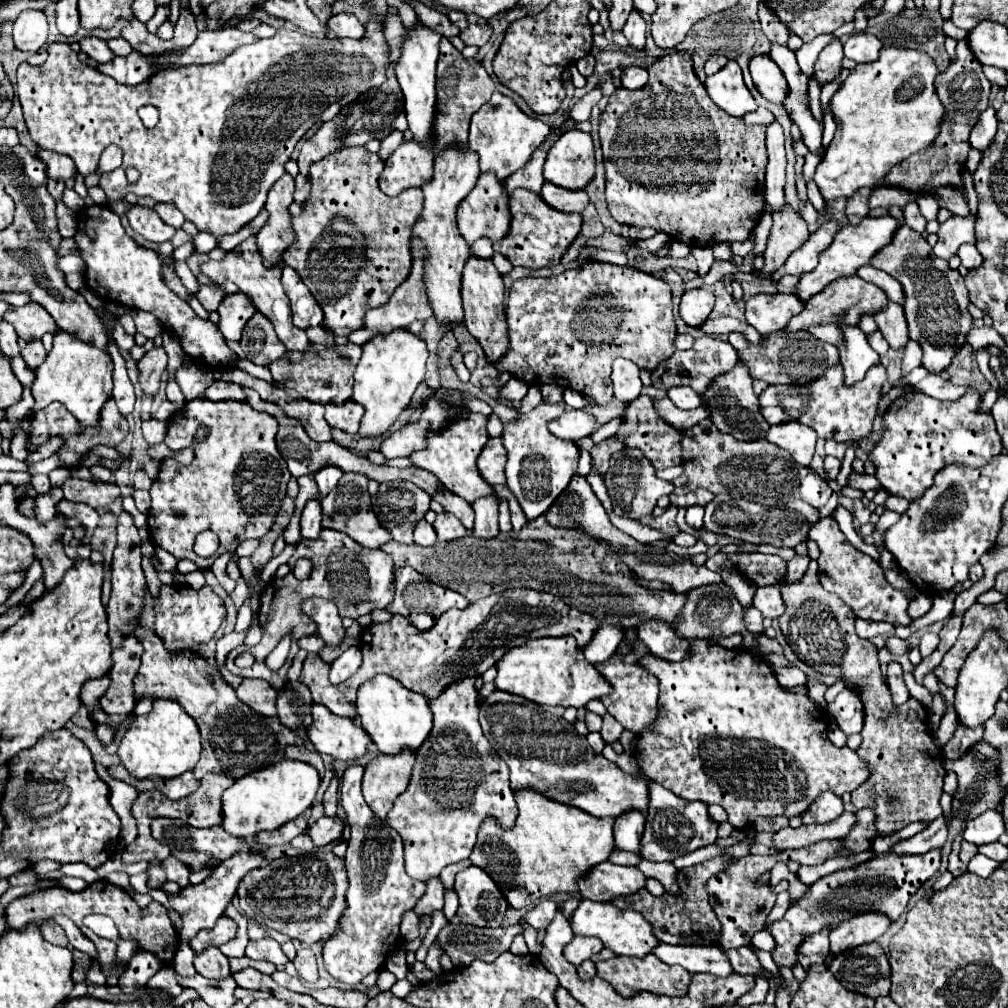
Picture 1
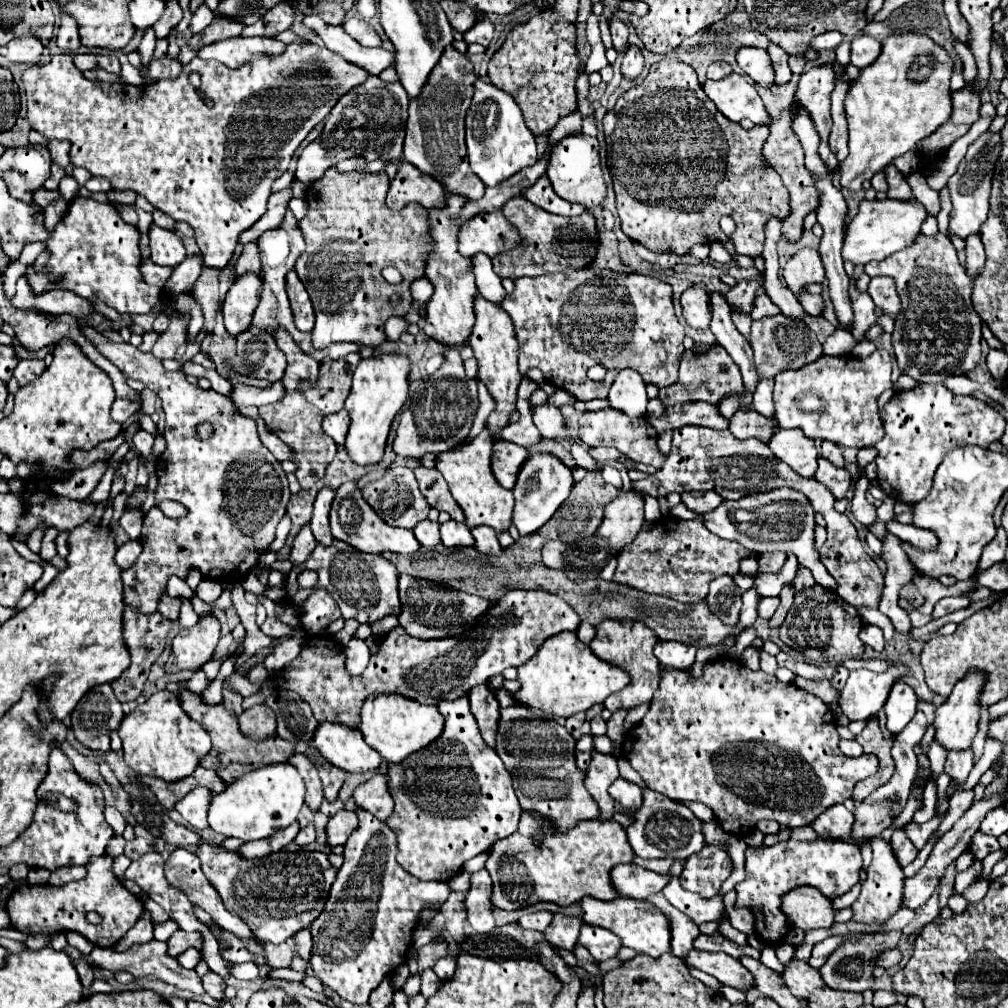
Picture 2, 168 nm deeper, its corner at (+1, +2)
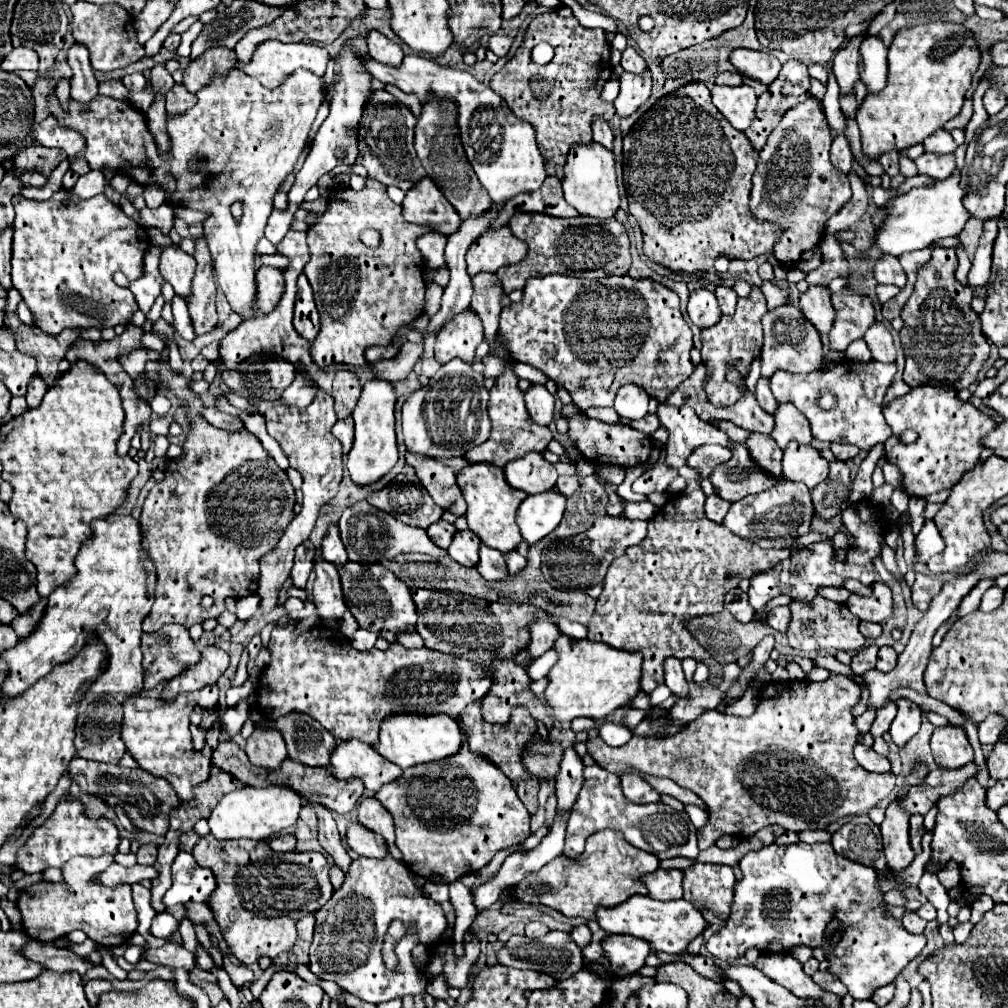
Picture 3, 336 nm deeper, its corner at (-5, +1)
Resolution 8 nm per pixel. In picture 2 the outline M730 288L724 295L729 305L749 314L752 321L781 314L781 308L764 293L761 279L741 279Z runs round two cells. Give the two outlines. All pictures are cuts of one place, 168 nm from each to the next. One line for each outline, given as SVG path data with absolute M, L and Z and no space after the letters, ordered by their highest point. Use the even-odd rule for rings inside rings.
M741 279L730 288L724 295L729 305L733 309L749 314L755 296L758 295L758 292L763 291L763 282L761 283L761 279Z
M764 291L758 292L758 295L755 296L755 300L753 300L752 310L749 313L752 321L757 321L764 317L773 317L779 314L781 314L781 308L777 307L777 304L771 301L769 295L764 293Z

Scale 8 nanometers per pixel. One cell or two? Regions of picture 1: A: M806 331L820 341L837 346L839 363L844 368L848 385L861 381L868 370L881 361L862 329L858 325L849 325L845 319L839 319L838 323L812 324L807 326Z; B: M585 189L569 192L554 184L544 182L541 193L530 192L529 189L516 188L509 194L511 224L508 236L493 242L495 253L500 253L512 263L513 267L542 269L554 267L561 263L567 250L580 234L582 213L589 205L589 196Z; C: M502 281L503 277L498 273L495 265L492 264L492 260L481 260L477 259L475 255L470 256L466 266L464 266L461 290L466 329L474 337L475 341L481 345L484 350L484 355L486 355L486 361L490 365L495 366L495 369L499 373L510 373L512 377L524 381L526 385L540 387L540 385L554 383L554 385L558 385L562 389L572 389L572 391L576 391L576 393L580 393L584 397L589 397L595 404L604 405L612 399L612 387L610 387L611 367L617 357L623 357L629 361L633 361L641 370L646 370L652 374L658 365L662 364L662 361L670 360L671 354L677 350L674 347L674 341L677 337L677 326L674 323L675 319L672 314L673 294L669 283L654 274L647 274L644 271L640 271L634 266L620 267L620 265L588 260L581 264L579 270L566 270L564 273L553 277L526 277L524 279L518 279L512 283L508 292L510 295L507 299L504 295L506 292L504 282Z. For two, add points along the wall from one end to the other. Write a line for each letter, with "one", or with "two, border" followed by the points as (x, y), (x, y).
A: two, border (837, 323), (838, 330), (842, 335), (842, 342), (837, 346)
B: two, border (539, 194), (540, 198), (551, 208), (566, 213), (578, 212), (581, 214)
C: two, border (506, 299), (504, 311), (509, 342), (505, 355), (494, 365)

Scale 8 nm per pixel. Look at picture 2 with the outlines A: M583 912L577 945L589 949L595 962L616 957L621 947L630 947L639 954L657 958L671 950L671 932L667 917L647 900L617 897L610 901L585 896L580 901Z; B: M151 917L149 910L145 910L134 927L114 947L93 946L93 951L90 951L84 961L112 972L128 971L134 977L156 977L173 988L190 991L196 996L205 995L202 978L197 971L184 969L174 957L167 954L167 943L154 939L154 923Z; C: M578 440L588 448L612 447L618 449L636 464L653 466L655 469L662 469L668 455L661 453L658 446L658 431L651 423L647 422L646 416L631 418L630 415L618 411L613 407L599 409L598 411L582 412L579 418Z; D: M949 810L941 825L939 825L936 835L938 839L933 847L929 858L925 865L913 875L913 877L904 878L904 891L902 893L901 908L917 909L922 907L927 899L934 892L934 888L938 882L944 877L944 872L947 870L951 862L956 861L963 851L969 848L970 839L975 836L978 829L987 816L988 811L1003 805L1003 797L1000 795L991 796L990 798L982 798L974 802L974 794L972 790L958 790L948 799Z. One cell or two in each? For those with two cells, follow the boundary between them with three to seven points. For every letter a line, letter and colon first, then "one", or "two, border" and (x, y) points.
A: two, border (583, 924), (601, 926), (610, 930), (619, 939), (622, 946)
B: two, border (153, 939), (150, 938), (146, 941), (134, 943), (123, 951), (117, 951), (114, 947)
C: one
D: two, border (974, 802), (956, 821), (938, 837)

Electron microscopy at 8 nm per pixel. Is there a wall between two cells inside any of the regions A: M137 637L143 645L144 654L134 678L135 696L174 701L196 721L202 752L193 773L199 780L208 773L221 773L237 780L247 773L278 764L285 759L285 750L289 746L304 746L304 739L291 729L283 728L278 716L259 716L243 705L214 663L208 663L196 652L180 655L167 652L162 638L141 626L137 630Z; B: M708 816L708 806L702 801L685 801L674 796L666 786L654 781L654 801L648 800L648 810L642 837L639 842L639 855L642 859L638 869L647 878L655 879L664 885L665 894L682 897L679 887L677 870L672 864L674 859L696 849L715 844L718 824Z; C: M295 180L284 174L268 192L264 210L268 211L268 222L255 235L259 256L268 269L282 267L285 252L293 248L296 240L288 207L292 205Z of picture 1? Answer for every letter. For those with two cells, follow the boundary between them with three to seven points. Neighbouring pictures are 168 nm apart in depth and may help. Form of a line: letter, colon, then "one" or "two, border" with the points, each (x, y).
A: one
B: two, border (642, 860), (657, 862), (671, 862)
C: one

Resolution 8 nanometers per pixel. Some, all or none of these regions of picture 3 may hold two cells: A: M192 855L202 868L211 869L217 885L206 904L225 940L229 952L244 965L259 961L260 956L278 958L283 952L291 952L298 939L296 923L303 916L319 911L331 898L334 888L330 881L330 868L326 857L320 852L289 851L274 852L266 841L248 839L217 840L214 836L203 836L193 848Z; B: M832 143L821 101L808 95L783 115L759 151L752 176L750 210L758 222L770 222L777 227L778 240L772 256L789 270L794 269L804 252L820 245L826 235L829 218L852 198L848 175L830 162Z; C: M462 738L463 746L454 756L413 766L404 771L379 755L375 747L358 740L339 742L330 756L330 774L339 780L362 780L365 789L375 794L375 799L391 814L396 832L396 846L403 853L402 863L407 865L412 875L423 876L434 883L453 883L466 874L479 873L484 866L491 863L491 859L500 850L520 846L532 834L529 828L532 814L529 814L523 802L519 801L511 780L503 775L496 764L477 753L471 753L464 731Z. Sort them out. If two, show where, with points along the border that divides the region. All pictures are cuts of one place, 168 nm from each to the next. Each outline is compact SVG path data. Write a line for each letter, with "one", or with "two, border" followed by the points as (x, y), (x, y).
A: one
B: one
C: two, border (404, 771), (397, 779), (386, 783), (375, 794)

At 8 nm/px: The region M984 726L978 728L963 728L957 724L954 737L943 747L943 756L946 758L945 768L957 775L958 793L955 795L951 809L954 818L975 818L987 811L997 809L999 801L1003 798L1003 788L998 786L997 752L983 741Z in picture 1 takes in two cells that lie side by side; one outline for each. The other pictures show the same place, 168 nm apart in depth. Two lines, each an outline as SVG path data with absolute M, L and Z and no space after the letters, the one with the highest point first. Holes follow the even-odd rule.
M957 724L954 737L943 747L943 756L946 760L957 760L970 752L984 737L984 726L978 728L963 728Z
M983 740L974 745L962 758L946 760L945 768L956 773L958 780L958 793L951 803L954 818L966 820L978 817L987 809L997 809L999 801L1003 798L1003 788L998 786L997 766L997 752Z

